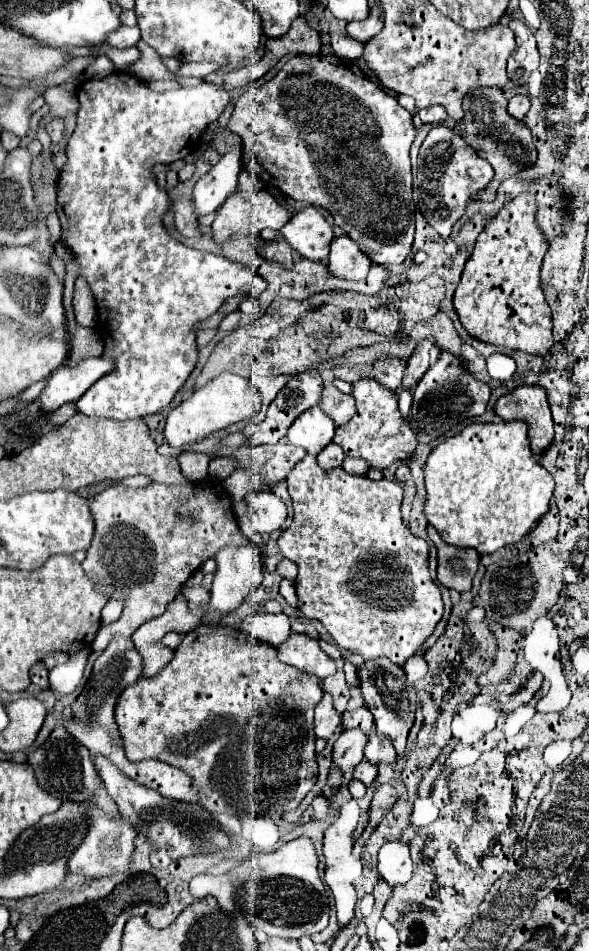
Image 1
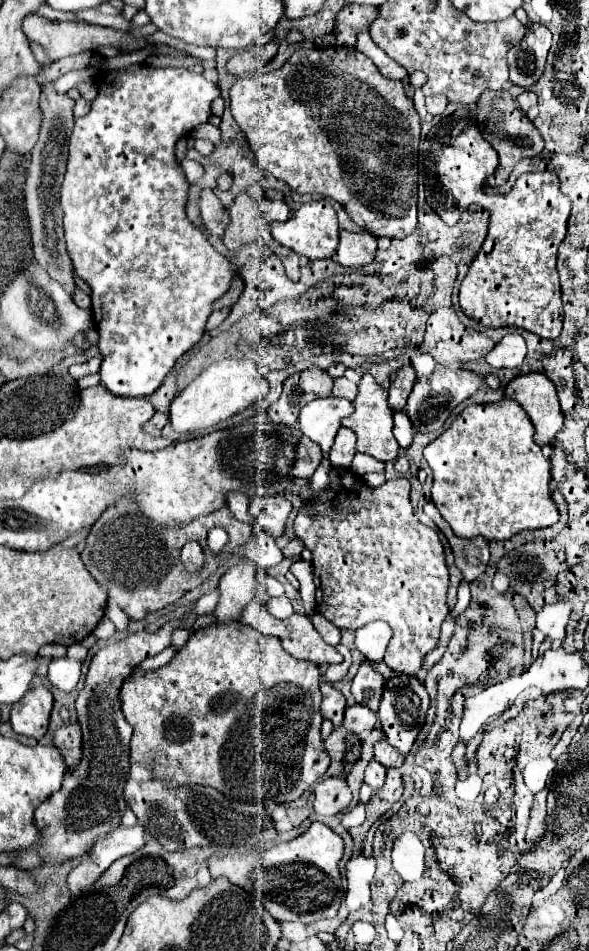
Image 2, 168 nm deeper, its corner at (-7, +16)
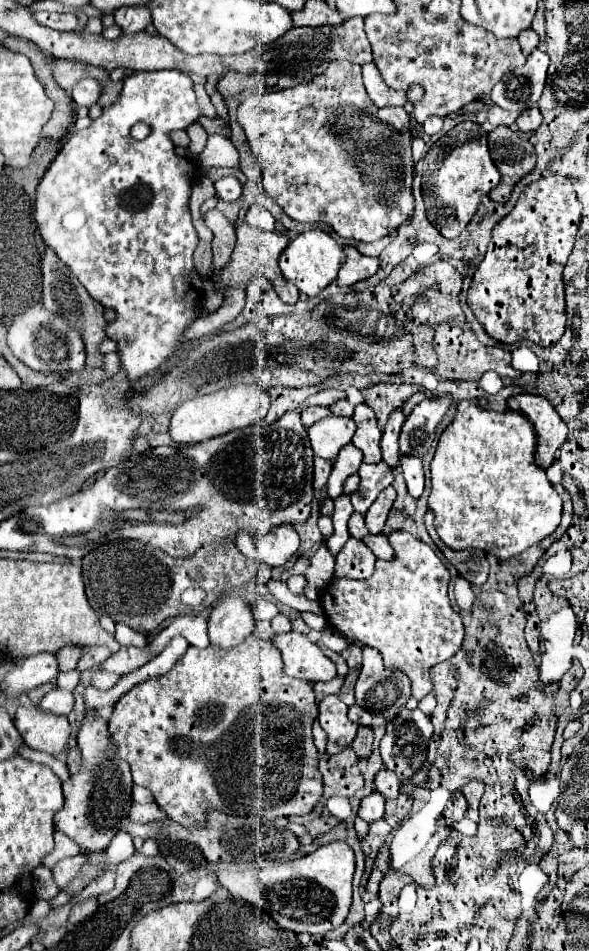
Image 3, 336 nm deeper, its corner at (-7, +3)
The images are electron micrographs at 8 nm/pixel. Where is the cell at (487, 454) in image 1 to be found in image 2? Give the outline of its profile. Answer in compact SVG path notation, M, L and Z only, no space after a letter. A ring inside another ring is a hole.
M504 398L494 404L468 406L452 426L424 448L424 458L432 468L432 502L442 518L460 538L484 536L486 540L508 540L522 530L540 530L558 522L560 514L550 494L550 460L534 442L534 424L520 404Z

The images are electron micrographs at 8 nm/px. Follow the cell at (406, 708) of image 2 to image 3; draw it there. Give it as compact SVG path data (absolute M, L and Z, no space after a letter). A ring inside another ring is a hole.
M402 709L400 715L388 723L386 735L380 741L380 755L382 755L382 763L386 769L394 771L398 775L400 781L410 779L414 773L418 773L426 761L428 755L428 743L432 739L432 721L430 717L426 717L420 709L408 711Z

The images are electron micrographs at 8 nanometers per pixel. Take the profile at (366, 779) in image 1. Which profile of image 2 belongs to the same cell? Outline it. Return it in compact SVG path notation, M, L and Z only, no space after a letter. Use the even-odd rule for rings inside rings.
M372 760L372 762L366 766L366 778L364 778L364 782L366 782L372 790L378 790L378 788L384 784L384 778L386 778L386 768L384 768L380 762Z

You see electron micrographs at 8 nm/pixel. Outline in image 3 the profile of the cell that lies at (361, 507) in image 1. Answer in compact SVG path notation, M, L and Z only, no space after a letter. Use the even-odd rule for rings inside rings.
M406 531L392 533L390 543L396 551L394 561L378 559L374 575L364 581L330 581L320 599L328 623L338 627L350 641L356 639L362 645L376 647L388 669L404 671L410 677L412 695L420 701L434 691L428 671L460 649L464 625L450 607L446 593L450 571L440 557Z

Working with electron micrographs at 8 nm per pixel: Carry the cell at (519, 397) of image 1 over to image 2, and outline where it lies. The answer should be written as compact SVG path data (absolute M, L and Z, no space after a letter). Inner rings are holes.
M540 372L520 374L508 382L504 394L506 398L518 402L532 418L532 424L536 428L536 444L550 444L556 432L562 428L562 412L554 382Z

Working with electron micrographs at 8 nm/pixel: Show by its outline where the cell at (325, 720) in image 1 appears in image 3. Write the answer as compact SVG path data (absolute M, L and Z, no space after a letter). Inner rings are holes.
M326 695L318 703L318 709L320 709L318 721L328 735L326 753L336 755L336 753L344 751L346 747L350 747L354 737L356 737L358 727L356 727L356 723L352 723L348 719L348 707L340 701L340 697L338 695Z

